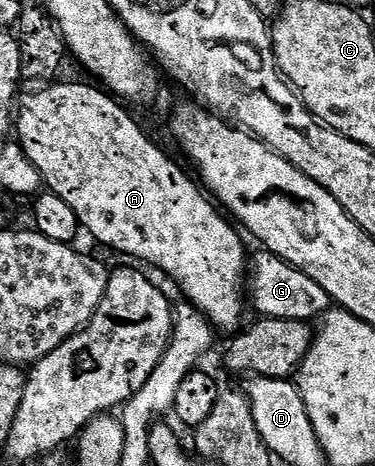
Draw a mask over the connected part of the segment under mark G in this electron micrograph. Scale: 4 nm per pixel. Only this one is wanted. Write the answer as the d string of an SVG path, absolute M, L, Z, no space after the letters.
M259 252L259 255L254 255L253 261L249 266L249 302L256 306L257 309L260 310L260 315L263 318L280 318L281 320L297 320L298 322L310 323L312 321L311 318L318 319L320 316L327 313L328 310L332 309L333 303L331 298L325 292L325 288L321 288L321 284L317 284L317 280L309 280L309 276L305 276L305 272L301 272L297 268L293 268L290 266L288 262L285 260L281 260L275 254L269 254L266 252Z

